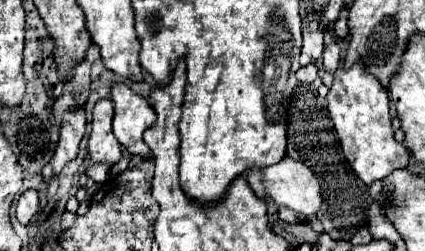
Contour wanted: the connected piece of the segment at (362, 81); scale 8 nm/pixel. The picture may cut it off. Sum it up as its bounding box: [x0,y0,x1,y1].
[327,36,409,186]

